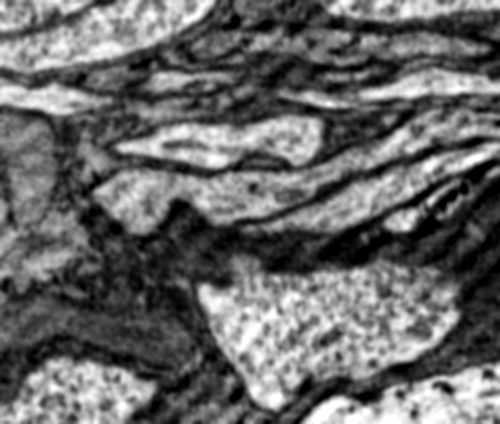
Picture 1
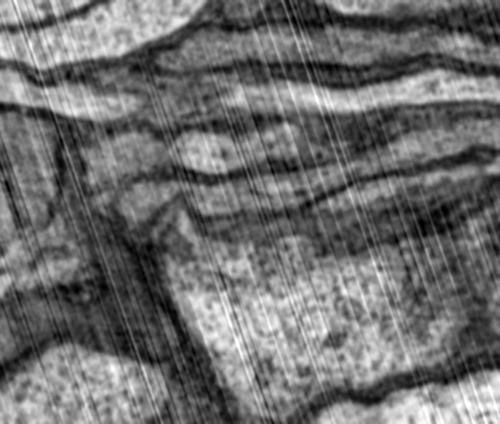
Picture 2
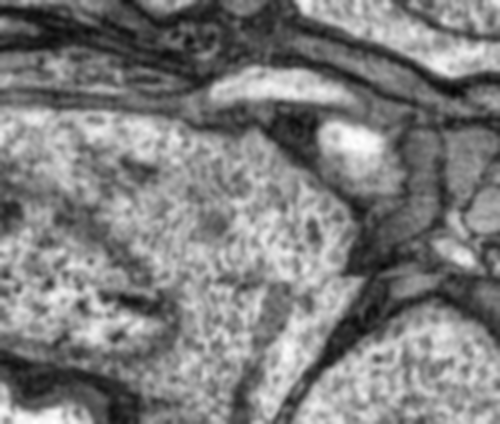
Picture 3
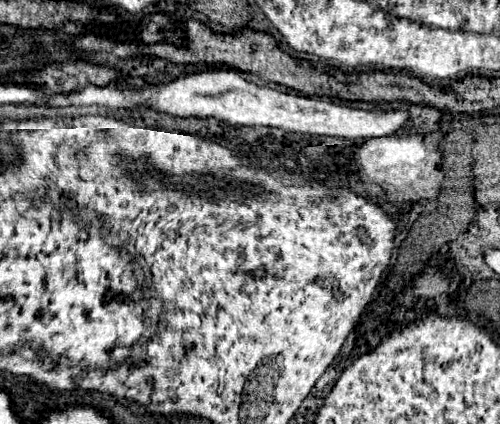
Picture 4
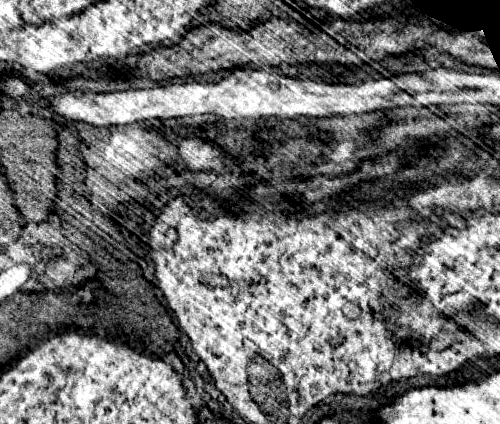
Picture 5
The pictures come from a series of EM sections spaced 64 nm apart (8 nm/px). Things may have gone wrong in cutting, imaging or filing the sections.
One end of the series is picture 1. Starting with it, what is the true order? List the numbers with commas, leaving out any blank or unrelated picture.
1, 2, 5, 4, 3

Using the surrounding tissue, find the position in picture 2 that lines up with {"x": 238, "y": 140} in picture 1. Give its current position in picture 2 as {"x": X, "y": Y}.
{"x": 241, "y": 144}

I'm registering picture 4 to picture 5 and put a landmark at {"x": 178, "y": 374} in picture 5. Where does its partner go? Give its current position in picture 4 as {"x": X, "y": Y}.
{"x": 344, "y": 377}

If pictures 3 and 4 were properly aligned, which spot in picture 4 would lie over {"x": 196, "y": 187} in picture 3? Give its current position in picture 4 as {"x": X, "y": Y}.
{"x": 209, "y": 190}

